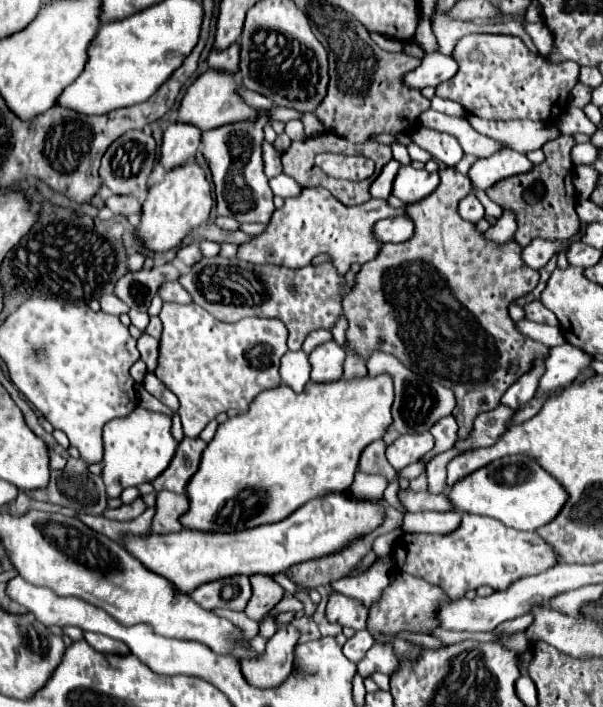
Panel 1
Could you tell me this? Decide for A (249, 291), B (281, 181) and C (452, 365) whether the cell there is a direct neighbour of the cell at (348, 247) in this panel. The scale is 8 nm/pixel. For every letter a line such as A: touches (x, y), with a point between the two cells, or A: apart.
A: touches (291, 267)
B: touches (295, 195)
C: touches (374, 256)

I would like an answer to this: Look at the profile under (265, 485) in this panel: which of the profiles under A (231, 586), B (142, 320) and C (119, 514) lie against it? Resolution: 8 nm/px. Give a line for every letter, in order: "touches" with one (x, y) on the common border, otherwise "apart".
A: apart
B: apart
C: apart

